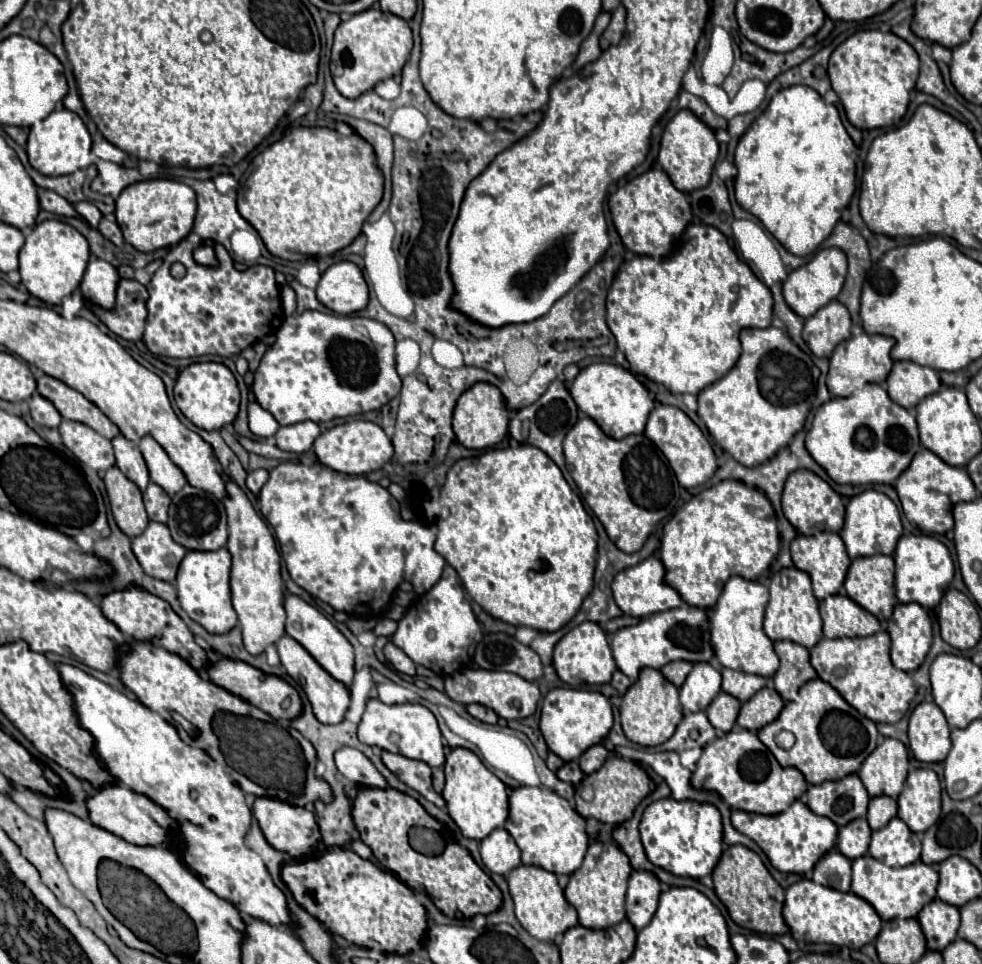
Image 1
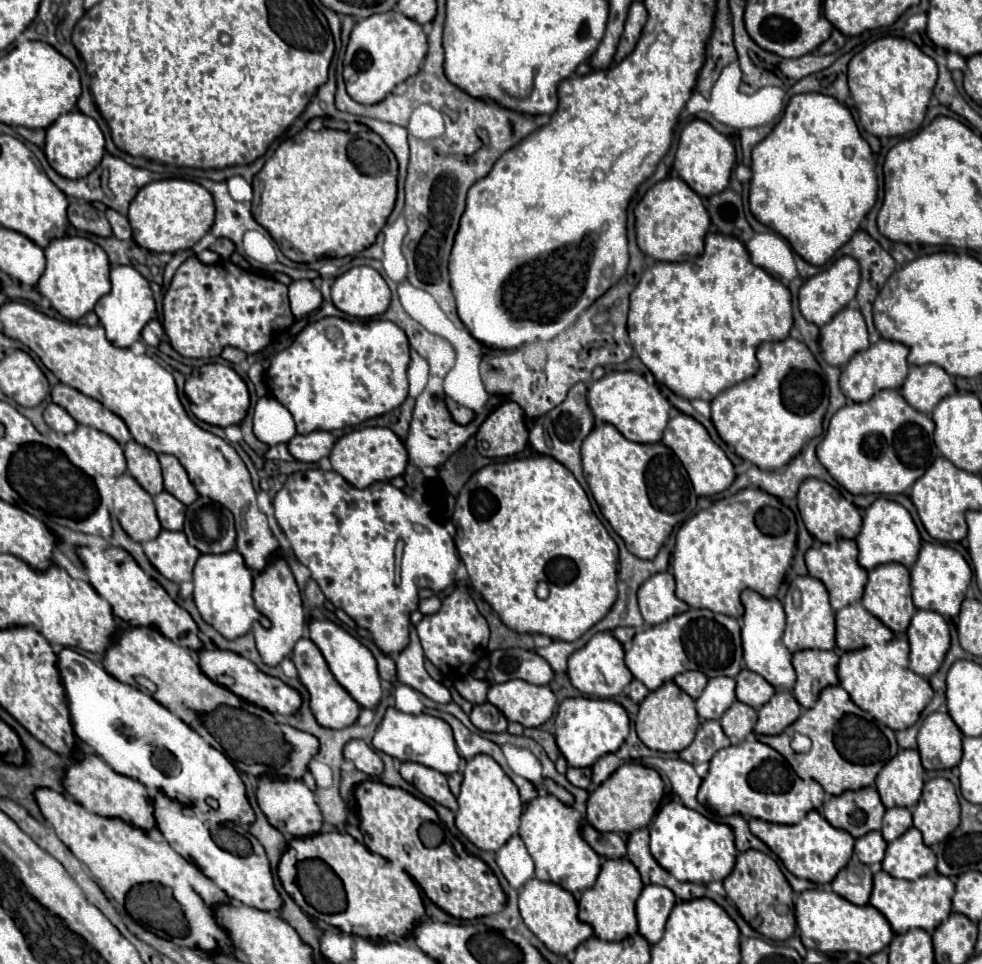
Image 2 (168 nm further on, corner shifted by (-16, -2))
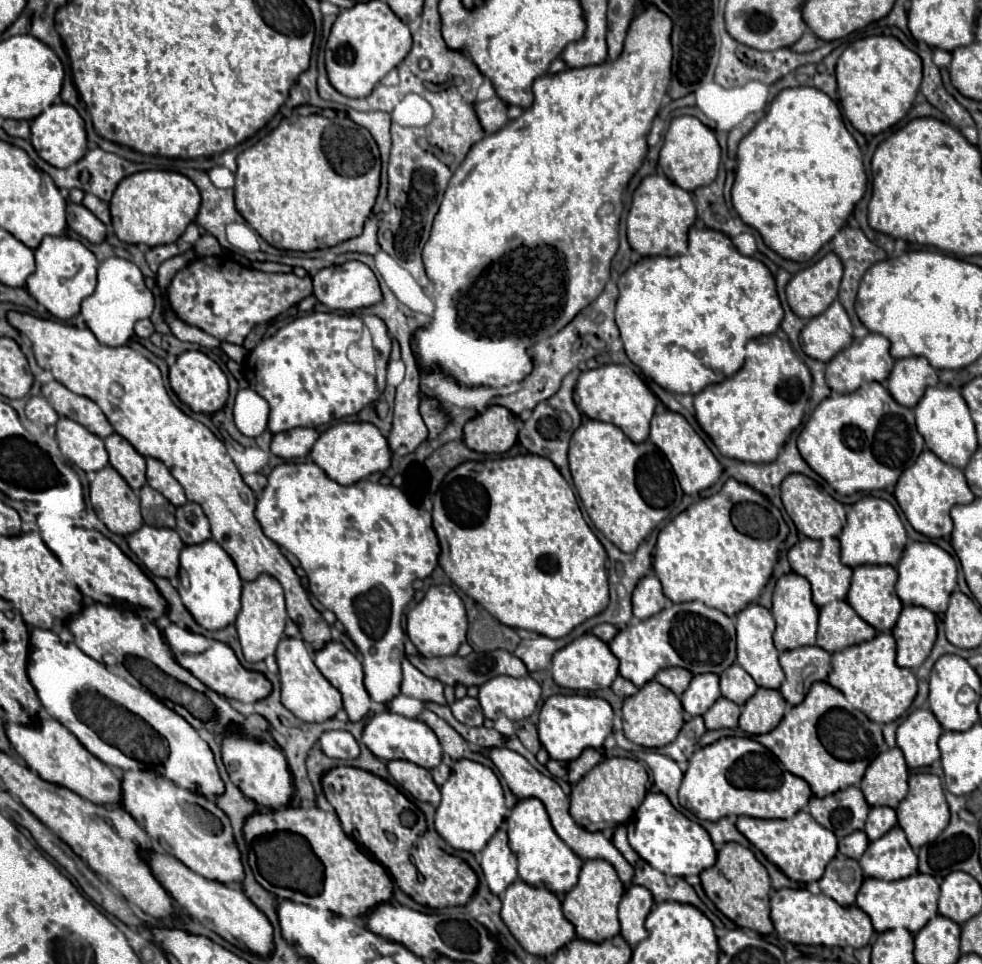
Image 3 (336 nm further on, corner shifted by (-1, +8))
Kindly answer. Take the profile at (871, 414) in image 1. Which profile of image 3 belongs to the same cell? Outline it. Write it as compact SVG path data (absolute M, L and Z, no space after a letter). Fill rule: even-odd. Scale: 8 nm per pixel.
M871 381L861 385L853 393L847 395L831 393L829 399L823 399L809 417L805 429L799 433L797 447L801 451L801 457L809 463L809 467L817 475L821 475L839 495L853 495L857 491L875 491L893 487L903 469L913 465L915 459L921 455L925 441L915 429L913 411L909 407L899 405L881 383ZM883 403L889 405L889 413L883 411Z

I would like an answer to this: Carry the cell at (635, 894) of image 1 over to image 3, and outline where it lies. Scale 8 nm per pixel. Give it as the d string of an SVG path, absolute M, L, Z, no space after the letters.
M631 885L621 903L619 903L619 923L621 923L621 935L623 939L635 947L641 939L645 939L645 919L653 907L653 895L645 891L645 887Z

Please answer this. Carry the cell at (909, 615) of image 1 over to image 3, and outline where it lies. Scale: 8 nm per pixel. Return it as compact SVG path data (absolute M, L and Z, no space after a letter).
M905 607L891 633L897 641L897 665L915 671L931 653L937 621L925 607Z

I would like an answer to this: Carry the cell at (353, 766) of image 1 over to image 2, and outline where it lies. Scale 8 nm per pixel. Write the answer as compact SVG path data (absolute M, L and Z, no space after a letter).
M356 739L356 741L350 741L346 747L344 747L344 757L348 761L352 761L356 765L358 771L366 773L368 777L378 777L382 771L384 771L384 765L382 765L382 759L378 757L378 753L374 753L372 747L368 747L364 741Z

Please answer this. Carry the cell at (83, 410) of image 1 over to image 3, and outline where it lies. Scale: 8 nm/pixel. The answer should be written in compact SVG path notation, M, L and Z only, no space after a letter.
M51 381L41 387L41 395L49 401L49 405L61 415L69 417L77 423L81 423L85 429L89 429L93 435L105 439L113 433L113 427L105 419L103 411L87 397L81 397L73 391L69 391L59 381Z

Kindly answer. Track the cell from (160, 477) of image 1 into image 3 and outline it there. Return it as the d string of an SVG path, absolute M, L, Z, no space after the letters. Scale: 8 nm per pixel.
M147 457L147 485L151 485L155 491L161 491L161 495L165 495L175 507L187 503L183 487L173 479L169 469L153 457Z

